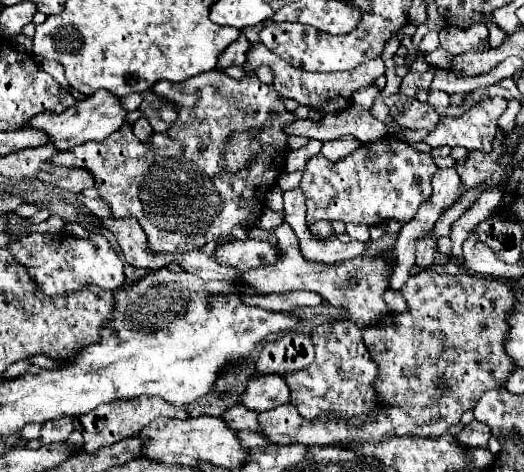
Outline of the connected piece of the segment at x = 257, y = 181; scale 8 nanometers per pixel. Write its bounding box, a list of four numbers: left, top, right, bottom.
[49,70,295,250]

